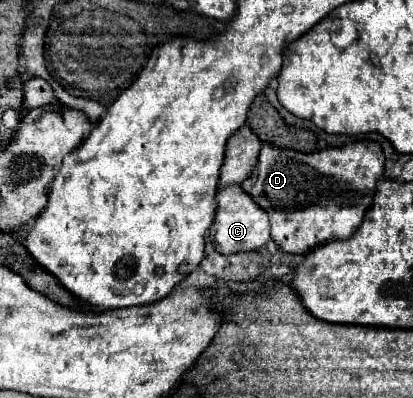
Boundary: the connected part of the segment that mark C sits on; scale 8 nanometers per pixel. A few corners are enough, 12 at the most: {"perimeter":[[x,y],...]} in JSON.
{"perimeter":[[242,186],[220,188],[210,228],[220,254],[260,250],[268,214]]}

